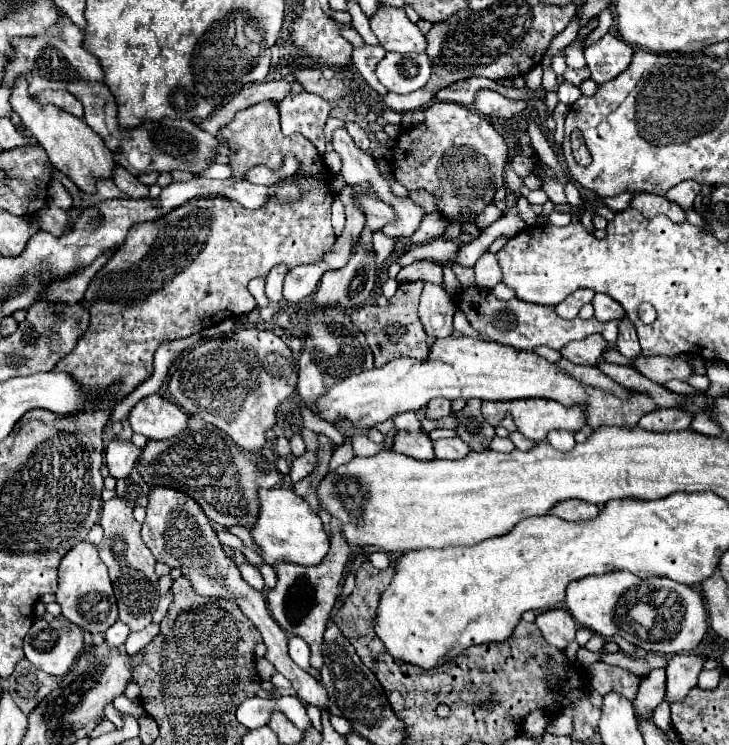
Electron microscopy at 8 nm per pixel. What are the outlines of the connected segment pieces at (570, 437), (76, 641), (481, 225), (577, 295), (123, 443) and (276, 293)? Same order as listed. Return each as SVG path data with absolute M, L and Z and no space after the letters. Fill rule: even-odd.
M552 430L552 434L548 434L548 442L560 452L568 452L568 450L572 450L576 446L574 434L564 432L564 430Z
M62 616L54 618L54 620L44 620L44 618L36 618L30 632L24 638L24 654L26 658L40 670L52 674L52 676L64 676L72 664L76 662L76 658L80 656L84 648L84 630L68 620L64 620Z
M491 203L478 215L475 224L480 230L483 230L501 218L503 214L494 203Z
M580 288L580 290L572 292L566 300L562 300L554 310L556 310L556 314L558 314L560 318L564 318L564 320L574 320L574 318L578 316L580 308L582 308L584 304L592 302L594 294L596 294L596 292L592 292L590 288Z
M110 440L106 446L106 466L110 468L110 474L114 478L124 478L130 474L134 462L142 450L132 444L132 440Z
M284 264L280 266L274 266L266 278L266 296L270 302L278 302L282 300L282 282L284 282L284 276L286 276L288 268Z

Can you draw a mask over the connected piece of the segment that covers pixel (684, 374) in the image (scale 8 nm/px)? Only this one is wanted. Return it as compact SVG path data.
M638 356L636 370L640 370L644 376L648 376L658 384L664 384L668 380L686 382L690 376L696 374L688 362L680 358L664 358L664 356L652 356L652 358Z

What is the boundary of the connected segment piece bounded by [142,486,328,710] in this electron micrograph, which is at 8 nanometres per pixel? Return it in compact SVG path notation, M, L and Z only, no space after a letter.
M154 486L150 496L148 496L148 506L146 506L146 520L142 524L142 540L154 554L156 562L168 564L170 568L180 568L182 576L186 576L194 588L196 594L208 596L208 598L226 598L238 604L244 616L248 616L254 626L260 630L264 644L268 648L266 658L276 666L280 674L284 674L290 682L296 694L306 702L314 704L322 710L328 710L328 694L324 686L314 680L308 672L300 670L290 654L288 654L288 638L284 630L272 620L264 596L256 592L252 586L248 586L238 570L238 566L232 562L232 558L224 552L216 530L210 526L208 516L200 508L196 500L192 500L188 494L176 488L164 488L164 486Z

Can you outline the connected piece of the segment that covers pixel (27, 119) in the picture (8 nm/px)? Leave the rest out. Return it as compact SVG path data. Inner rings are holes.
M24 76L14 80L10 104L12 104L12 110L22 118L22 124L28 128L28 132L46 150L50 162L60 172L64 172L80 190L92 192L96 178L110 178L114 158L112 158L112 152L104 146L102 138L96 132L92 132L84 120L80 120L52 104L36 102L36 98L28 94L28 82L24 80Z

